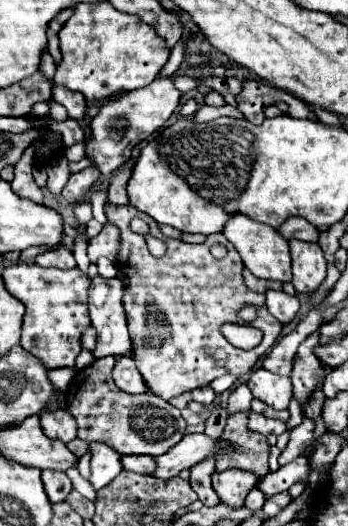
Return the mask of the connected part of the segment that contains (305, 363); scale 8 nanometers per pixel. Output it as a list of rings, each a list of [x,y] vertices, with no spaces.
[[[318,332],[308,336],[306,342],[298,348],[296,358],[294,358],[294,368],[292,368],[292,374],[290,374],[292,386],[294,386],[292,396],[296,398],[296,402],[300,406],[304,406],[312,398],[318,384],[326,376],[324,366],[314,356],[314,346],[318,344],[318,336],[320,336]]]

